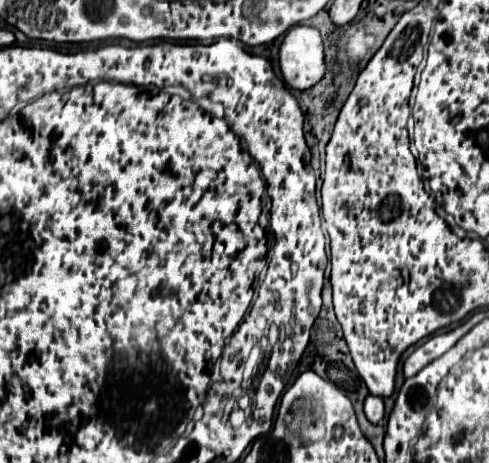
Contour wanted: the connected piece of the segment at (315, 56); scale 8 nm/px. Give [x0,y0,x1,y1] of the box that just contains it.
[279,25,327,91]

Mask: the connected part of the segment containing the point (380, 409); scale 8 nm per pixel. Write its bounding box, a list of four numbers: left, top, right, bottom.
[365,395,385,425]

